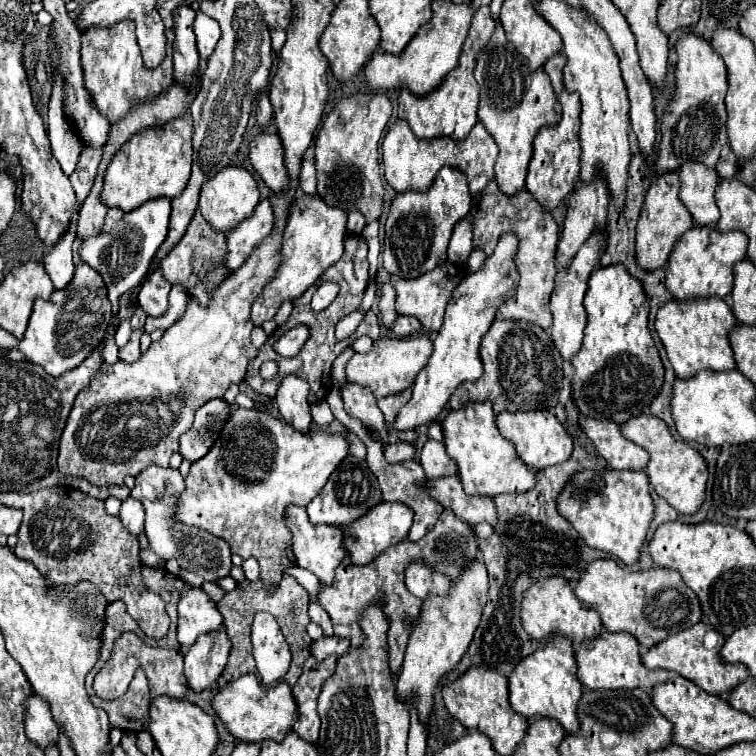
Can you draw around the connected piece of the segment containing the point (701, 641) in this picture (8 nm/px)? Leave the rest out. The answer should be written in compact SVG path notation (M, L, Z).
M699 621L697 625L667 637L659 645L655 645L647 653L643 653L643 663L647 669L677 671L679 675L683 675L683 677L691 679L695 685L699 685L703 691L719 695L719 697L727 697L733 687L737 687L739 683L743 683L749 677L749 671L741 663L723 661L719 651L724 643L725 637L719 631L713 629L711 625Z

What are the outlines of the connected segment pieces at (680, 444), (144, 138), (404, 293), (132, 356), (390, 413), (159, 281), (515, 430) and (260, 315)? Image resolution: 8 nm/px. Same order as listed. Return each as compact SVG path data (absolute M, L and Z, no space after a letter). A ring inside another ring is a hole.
M639 415L629 419L623 425L623 435L629 441L649 451L651 461L647 463L645 473L649 475L649 483L657 491L657 495L667 499L667 503L673 505L679 513L685 513L685 515L697 513L705 501L705 489L707 489L707 477L709 477L709 467L707 467L707 461L701 457L701 453L695 451L685 441L677 441L671 435L665 421L661 421L655 415Z
M173 119L167 125L147 127L135 133L111 159L107 165L107 175L103 177L101 199L107 207L121 207L125 213L157 197L177 197L183 193L191 175L191 119Z
M445 265L435 267L433 271L421 275L419 279L395 281L397 313L417 317L427 331L439 331L443 323L445 307L453 293L449 291L451 281L453 275Z
M133 331L131 341L129 341L123 349L119 349L119 357L121 357L121 361L125 361L125 363L135 363L135 361L139 361L139 359L141 359L139 333L137 333L137 331Z
M411 387L397 393L397 395L391 395L391 397L383 397L383 399L377 399L377 405L379 409L383 411L385 415L385 421L387 423L393 423L395 421L395 415L399 413L399 409L411 399Z
M159 269L153 271L153 273L145 279L145 283L143 283L143 287L141 287L139 295L137 295L139 307L141 307L149 317L161 317L161 315L165 315L167 305L169 305L169 301L167 301L169 291L171 291L171 283L167 283L167 281L163 279L163 273L161 273Z
M527 411L527 413L499 413L497 415L497 427L501 429L503 437L511 439L515 443L515 449L519 457L535 471L541 471L551 465L559 465L571 457L573 451L573 439L565 431L565 427L559 423L553 411Z
M297 195L289 207L289 221L281 239L281 263L275 277L263 287L263 293L251 305L251 321L261 327L273 319L283 301L293 301L303 295L319 275L343 255L347 215L335 207L327 207L319 195Z

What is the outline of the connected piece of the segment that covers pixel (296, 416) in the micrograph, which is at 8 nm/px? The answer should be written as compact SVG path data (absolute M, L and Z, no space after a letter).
M293 375L281 381L279 391L275 395L283 419L301 433L309 433L311 423L313 423L307 395L309 395L309 385Z

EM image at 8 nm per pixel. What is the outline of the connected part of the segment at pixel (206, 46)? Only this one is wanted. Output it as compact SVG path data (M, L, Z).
M197 13L195 17L195 23L193 23L193 31L197 35L197 49L199 49L199 55L201 59L205 61L211 51L215 51L217 47L217 41L221 37L221 31L219 31L219 23L215 23L215 19L207 17L205 13Z

